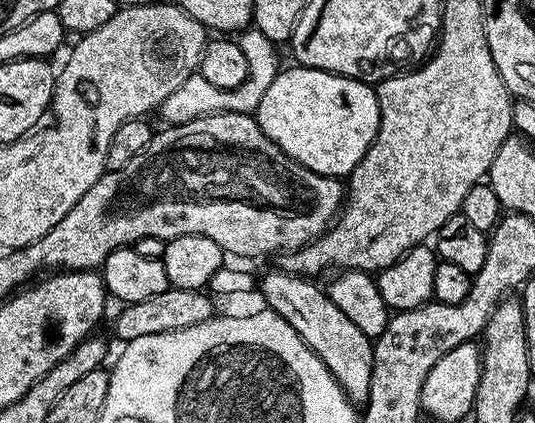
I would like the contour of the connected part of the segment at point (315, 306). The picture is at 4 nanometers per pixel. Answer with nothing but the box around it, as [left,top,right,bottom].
[261,268,375,404]

